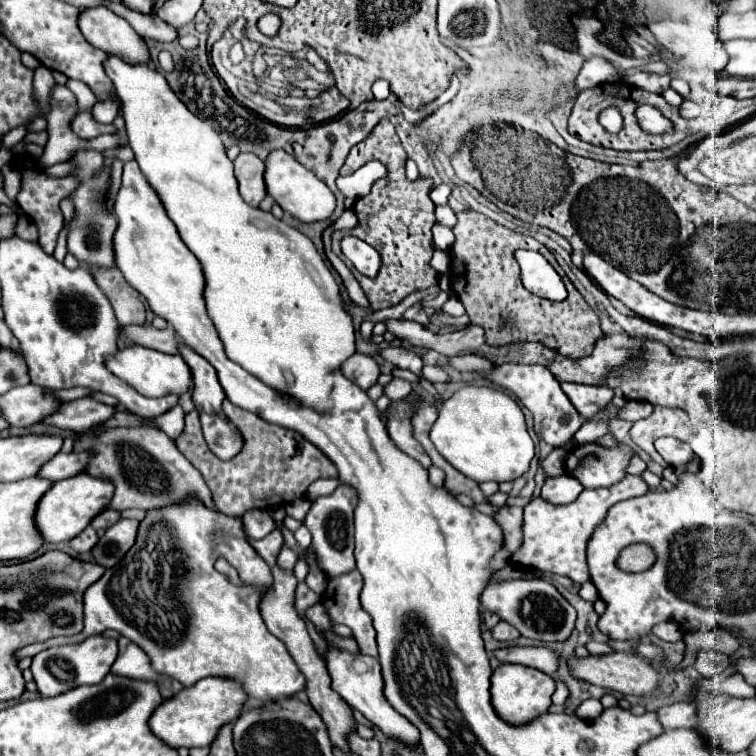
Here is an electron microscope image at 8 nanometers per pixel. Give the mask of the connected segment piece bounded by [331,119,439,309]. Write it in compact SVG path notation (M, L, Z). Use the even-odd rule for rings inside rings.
M383 119L365 141L357 143L351 149L351 153L341 169L347 169L347 175L349 175L373 159L381 161L387 167L389 177L385 177L381 183L375 183L371 193L361 197L355 203L355 211L359 217L357 227L335 231L331 237L331 247L335 255L343 257L339 251L339 239L346 235L355 235L355 237L363 239L365 243L369 243L373 249L377 249L377 253L381 255L381 269L379 269L377 277L369 279L369 277L361 275L359 271L353 271L353 275L359 281L361 289L365 291L365 295L369 299L369 307L387 309L387 307L401 303L413 291L437 285L439 275L429 267L431 255L435 251L433 241L431 241L431 229L435 225L435 203L429 199L433 181L427 177L419 177L417 181L407 179L407 175L405 175L407 153L395 133L395 127L387 119Z

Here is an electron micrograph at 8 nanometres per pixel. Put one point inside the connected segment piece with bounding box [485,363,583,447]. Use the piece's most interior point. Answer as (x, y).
(556, 420)

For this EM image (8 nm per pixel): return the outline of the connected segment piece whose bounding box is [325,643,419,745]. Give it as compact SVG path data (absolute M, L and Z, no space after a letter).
M327 643L325 651L325 663L327 671L333 679L333 689L357 711L361 711L375 727L379 727L387 737L395 737L403 741L405 745L417 745L419 743L419 729L415 729L413 723L409 723L403 715L399 715L385 699L383 695L383 677L381 677L381 665L379 659L363 655L363 653L345 653L345 649L333 649Z

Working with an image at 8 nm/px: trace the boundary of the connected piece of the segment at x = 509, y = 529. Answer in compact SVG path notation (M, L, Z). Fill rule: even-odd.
M503 507L495 515L497 523L503 527L505 533L505 549L511 553L521 545L521 517L523 517L521 507Z

